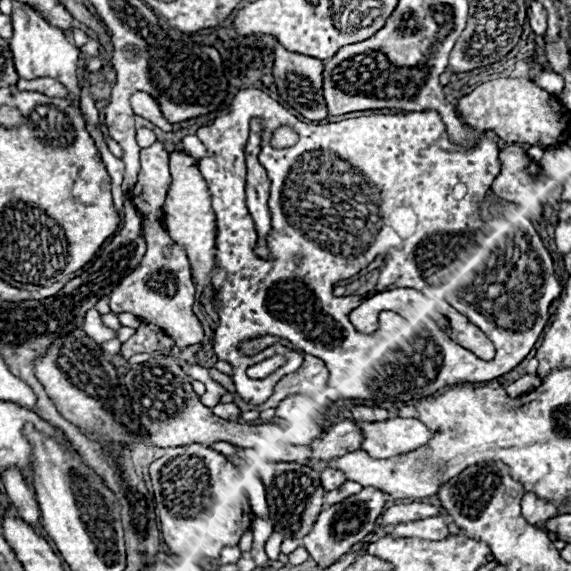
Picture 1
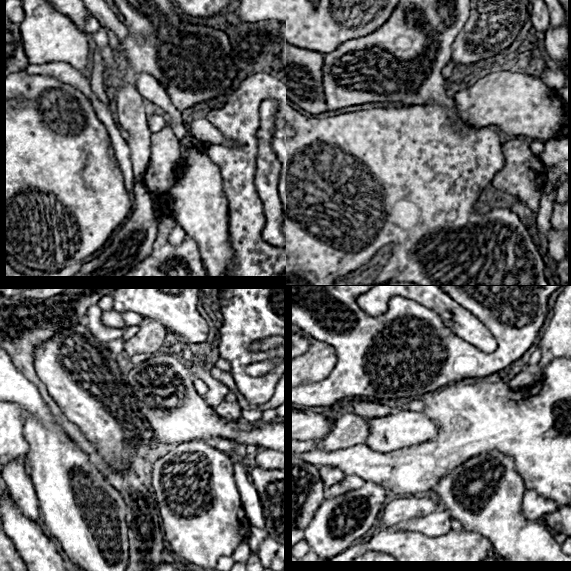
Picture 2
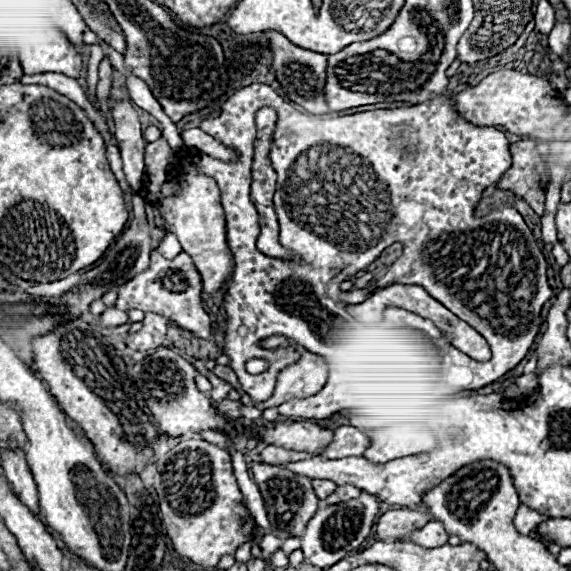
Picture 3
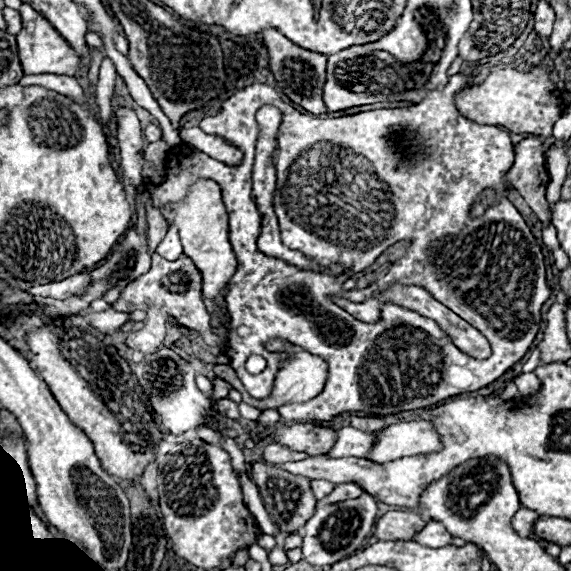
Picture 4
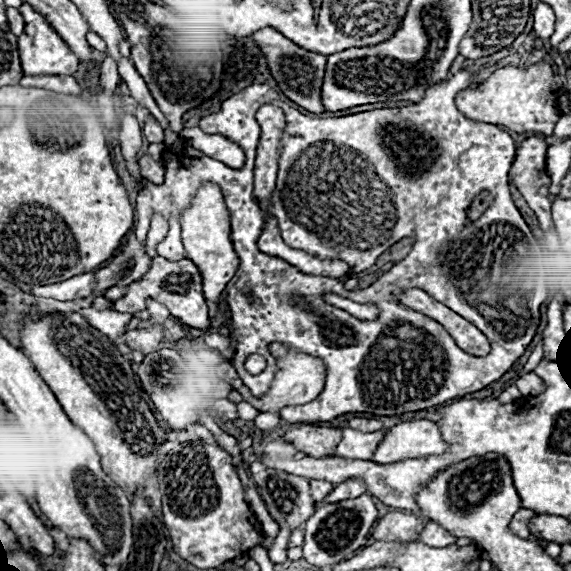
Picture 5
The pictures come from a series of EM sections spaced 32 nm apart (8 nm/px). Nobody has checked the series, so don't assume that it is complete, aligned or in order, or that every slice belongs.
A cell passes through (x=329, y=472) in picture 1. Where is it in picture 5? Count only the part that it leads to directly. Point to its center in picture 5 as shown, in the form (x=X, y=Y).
(x=320, y=490)

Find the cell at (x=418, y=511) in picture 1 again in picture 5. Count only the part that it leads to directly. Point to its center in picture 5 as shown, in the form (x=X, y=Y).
(x=396, y=527)

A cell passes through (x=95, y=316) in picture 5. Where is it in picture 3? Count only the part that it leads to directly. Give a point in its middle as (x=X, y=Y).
(x=111, y=318)

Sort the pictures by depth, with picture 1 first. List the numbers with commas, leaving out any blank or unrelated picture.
1, 2, 3, 4, 5

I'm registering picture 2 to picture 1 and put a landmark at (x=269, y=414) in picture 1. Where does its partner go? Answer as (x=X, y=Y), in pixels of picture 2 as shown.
(x=271, y=412)

